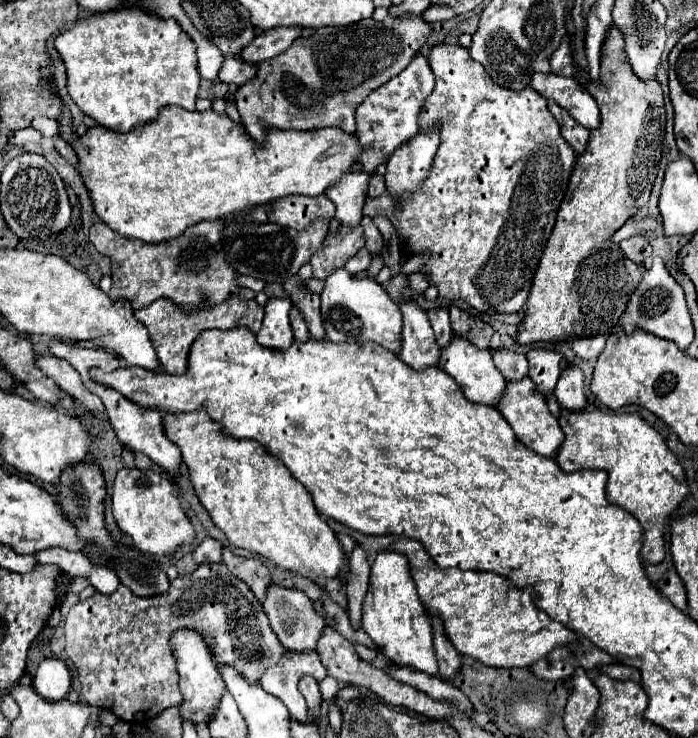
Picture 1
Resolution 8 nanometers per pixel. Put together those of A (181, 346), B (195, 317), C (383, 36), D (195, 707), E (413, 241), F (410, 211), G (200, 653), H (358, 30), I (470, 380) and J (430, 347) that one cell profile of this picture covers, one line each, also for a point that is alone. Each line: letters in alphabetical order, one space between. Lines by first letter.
A B
C H
D G
E F
I
J

